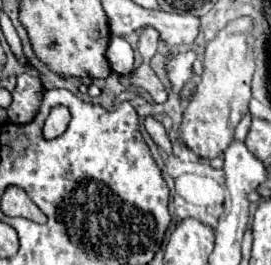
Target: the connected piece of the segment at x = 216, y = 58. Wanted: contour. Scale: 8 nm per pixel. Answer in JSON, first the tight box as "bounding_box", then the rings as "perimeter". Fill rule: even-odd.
{"bounding_box":[181,18,253,160],"perimeter":[[[237,18],[207,44],[201,82],[197,84],[195,94],[183,112],[181,140],[191,152],[205,160],[213,160],[227,150],[227,146],[233,142],[233,132],[239,120],[249,110],[253,70],[251,18]]]}

